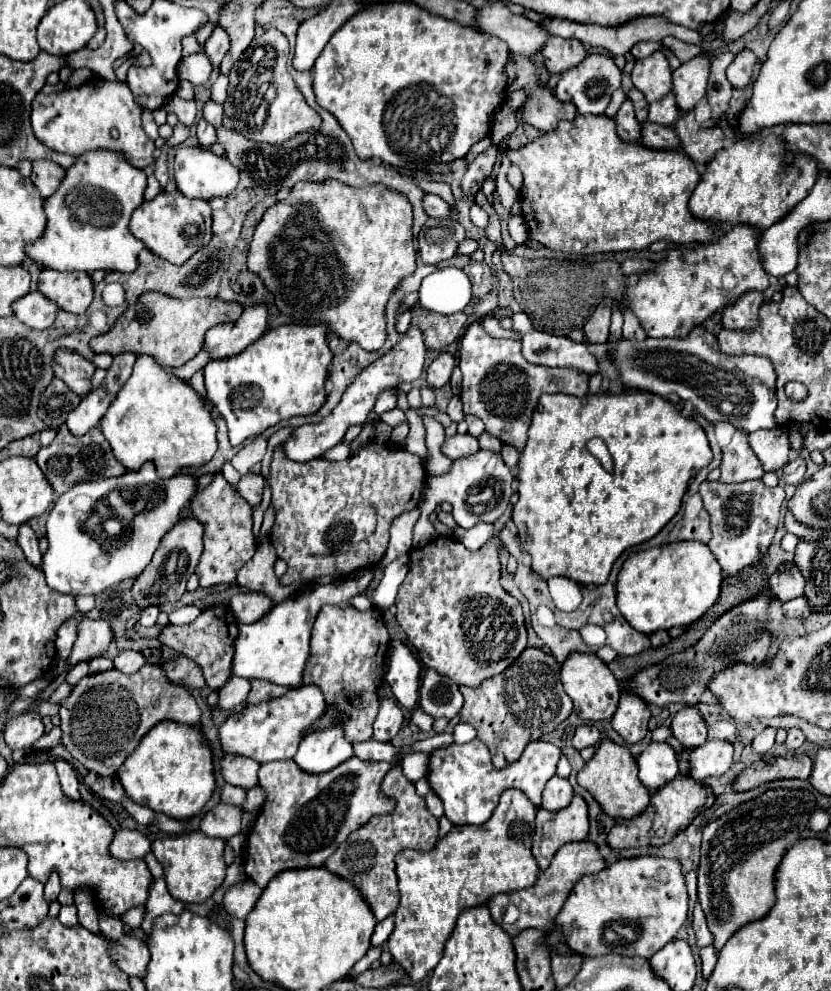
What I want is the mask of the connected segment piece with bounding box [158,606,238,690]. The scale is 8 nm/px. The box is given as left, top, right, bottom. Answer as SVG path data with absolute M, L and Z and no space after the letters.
M212 606L206 608L192 624L186 626L164 626L158 634L158 642L168 646L188 658L192 658L204 672L206 684L212 690L220 690L228 678L232 676L232 660L234 660L234 642L238 638L238 624L228 606Z

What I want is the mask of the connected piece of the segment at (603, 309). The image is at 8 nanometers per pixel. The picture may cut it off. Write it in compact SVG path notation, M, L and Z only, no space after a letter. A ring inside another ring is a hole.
M604 298L596 306L592 318L586 322L584 334L588 336L590 342L606 342L608 340L608 336L610 336L608 328L610 328L610 316L612 316L612 302L614 302L612 298Z

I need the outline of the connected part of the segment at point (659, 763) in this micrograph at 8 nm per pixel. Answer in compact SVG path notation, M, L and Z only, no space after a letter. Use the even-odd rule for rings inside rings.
M650 742L648 748L636 758L636 762L640 768L638 776L650 792L678 776L676 752L666 742Z

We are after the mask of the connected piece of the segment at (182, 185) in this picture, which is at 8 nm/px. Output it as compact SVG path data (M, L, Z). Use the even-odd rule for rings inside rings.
M180 146L178 154L174 158L174 180L176 180L178 190L188 198L202 198L202 200L208 200L212 196L226 198L236 188L238 168L232 166L226 158L216 156L216 154L202 150L198 146L196 148Z

